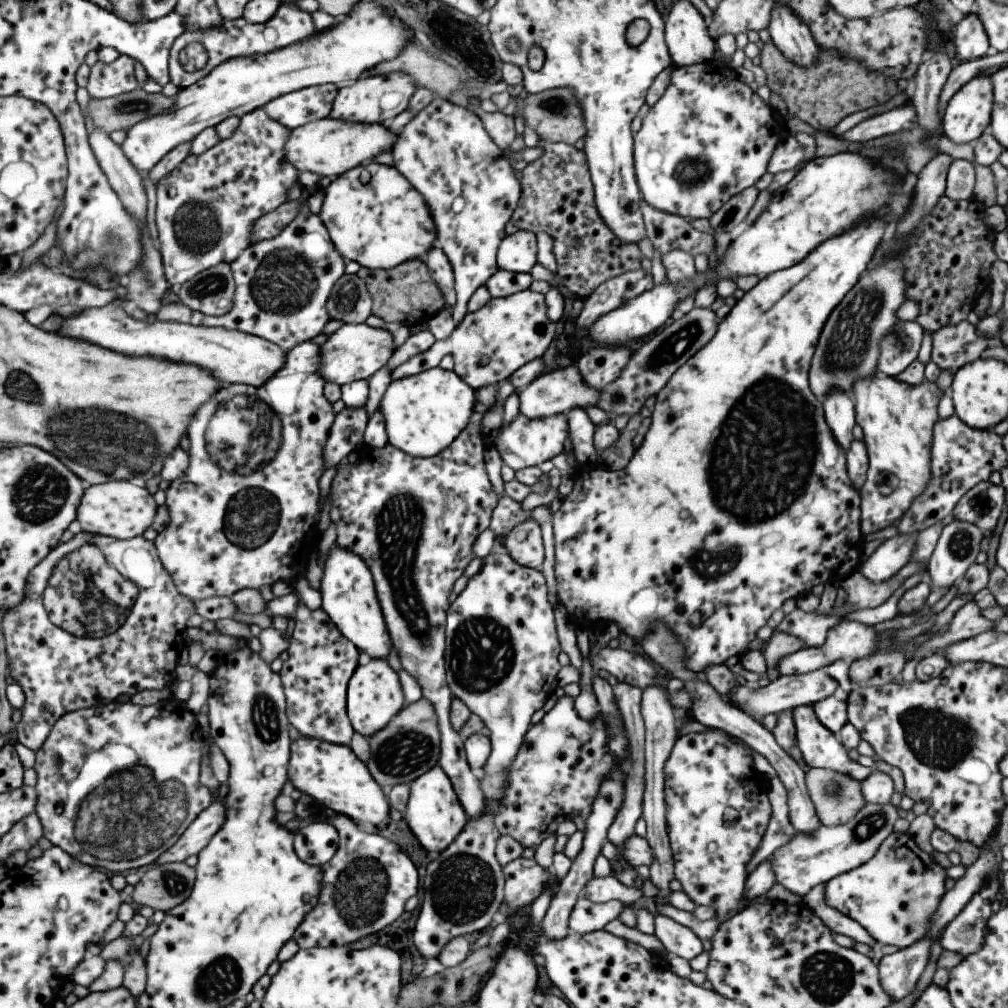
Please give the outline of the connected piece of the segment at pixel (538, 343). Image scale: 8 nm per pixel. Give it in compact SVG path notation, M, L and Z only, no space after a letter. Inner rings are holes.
M531 289L507 297L491 297L476 312L467 312L444 339L436 340L426 352L412 357L391 372L391 380L399 381L426 369L438 367L446 354L454 359L453 371L474 390L486 385L497 385L514 374L521 366L542 359L552 340L558 335L561 324L555 324L547 315L545 295Z

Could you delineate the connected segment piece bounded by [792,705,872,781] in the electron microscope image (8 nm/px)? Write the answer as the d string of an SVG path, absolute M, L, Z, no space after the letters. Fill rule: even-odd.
M802 705L792 709L796 727L796 743L801 750L804 763L811 767L831 770L851 776L854 780L863 781L869 777L872 768L860 765L848 755L849 750L839 741L837 735L829 731L815 715L814 709L809 705Z

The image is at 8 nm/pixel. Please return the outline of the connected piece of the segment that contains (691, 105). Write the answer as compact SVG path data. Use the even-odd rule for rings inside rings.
M716 58L694 63L688 66L678 67L672 65L670 82L666 87L660 100L650 107L648 115L641 120L641 127L636 133L633 133L633 159L636 180L643 198L643 202L658 210L680 215L685 219L709 219L730 197L736 196L746 187L751 187L764 176L767 172L767 166L770 157L776 148L776 145L785 138L785 128L782 119L777 116L774 110L766 103L756 92L752 91L750 85L742 83L735 74L735 71L729 67L726 60Z

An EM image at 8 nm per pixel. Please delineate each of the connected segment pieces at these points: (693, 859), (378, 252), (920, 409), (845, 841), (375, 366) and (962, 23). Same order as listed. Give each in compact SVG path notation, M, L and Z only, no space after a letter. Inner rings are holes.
M716 729L678 737L665 764L665 817L675 862L675 879L680 881L682 891L696 906L714 908L720 923L730 920L746 907L746 904L743 904L749 875L746 865L758 850L771 815L765 783L766 776L754 767L751 746ZM728 806L738 812L738 820L726 828L722 826L722 814L724 810L728 810Z
M364 162L342 176L337 176L324 192L325 198L318 216L328 229L336 250L347 262L354 260L361 267L388 270L403 262L418 259L434 248L437 230L430 209L420 192L395 166Z
M875 374L868 377L864 377L854 381L853 384L853 395L854 395L854 406L855 406L855 419L857 424L862 427L863 430L863 441L865 442L867 453L869 456L869 467L867 470L867 477L865 483L861 486L861 531L864 536L868 534L874 534L878 530L886 528L886 526L892 525L894 520L898 520L904 513L911 507L914 499L917 499L918 495L923 493L926 489L926 485L929 483L929 478L932 477L932 471L930 470L929 464L931 458L931 442L933 435L934 425L938 422L938 403L940 402L941 396L944 392L938 390L936 382L930 383L924 381L919 385L909 385L908 383L898 381L891 376L876 376Z
M866 803L848 822L827 827L820 824L813 833L796 833L789 843L770 856L778 883L804 898L812 888L827 883L835 876L862 866L878 852L880 845L892 834L894 822L900 818L894 804Z
M346 323L332 333L327 342L321 346L322 366L320 368L324 382L332 381L343 384L367 379L376 374L394 354L396 347L390 331L384 328L374 328L366 323Z
M976 10L956 19L958 23L952 29L957 52L956 58L958 58L956 62L986 57L986 51L991 44Z

